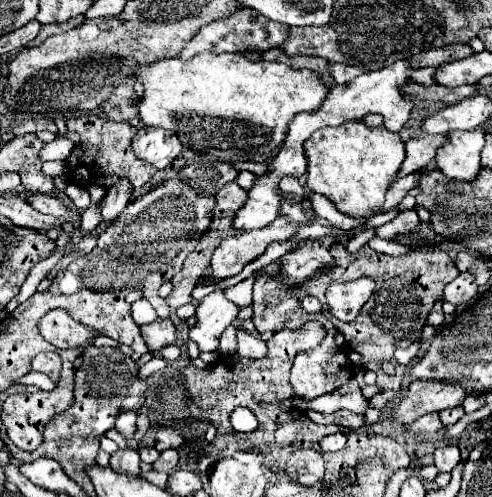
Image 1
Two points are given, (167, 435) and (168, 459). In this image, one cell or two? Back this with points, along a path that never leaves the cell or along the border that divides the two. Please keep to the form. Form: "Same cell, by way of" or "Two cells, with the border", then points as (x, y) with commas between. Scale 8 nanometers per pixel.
Two cells, with the border (160, 453), (163, 452), (163, 450), (177, 449)

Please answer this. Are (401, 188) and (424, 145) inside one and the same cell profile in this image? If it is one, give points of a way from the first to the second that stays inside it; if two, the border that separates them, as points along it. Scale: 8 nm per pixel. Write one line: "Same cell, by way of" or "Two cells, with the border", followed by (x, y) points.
Two cells, with the border (394, 181), (400, 180), (405, 176), (409, 176), (409, 174), (417, 172)

